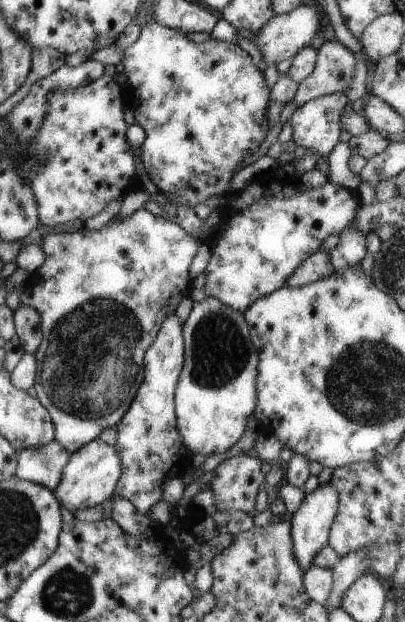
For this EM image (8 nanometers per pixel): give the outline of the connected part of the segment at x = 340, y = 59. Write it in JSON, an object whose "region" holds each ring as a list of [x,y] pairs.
{"region":[[[323,41],[316,51],[314,69],[298,85],[289,102],[297,107],[317,97],[343,92],[351,82],[355,57],[339,41]]]}

